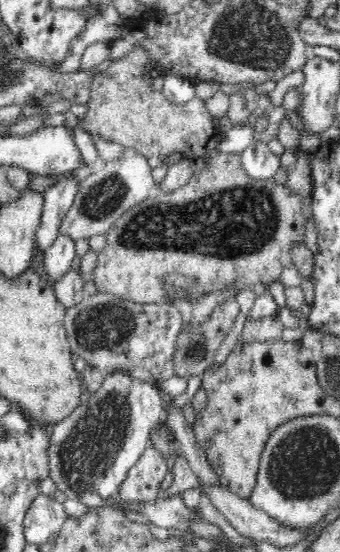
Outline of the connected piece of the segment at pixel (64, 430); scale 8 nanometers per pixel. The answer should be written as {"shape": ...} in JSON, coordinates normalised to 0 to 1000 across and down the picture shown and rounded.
{"shape":[[[335,668],[309,678],[306,696],[271,717],[253,719],[253,732],[229,734],[206,754],[165,766],[132,812],[141,862],[165,875],[168,886],[203,902],[224,904],[256,918],[329,918],[347,906],[350,888],[376,851],[418,826],[438,806],[441,779],[479,752],[471,708],[444,694],[397,685],[371,668]]]}

